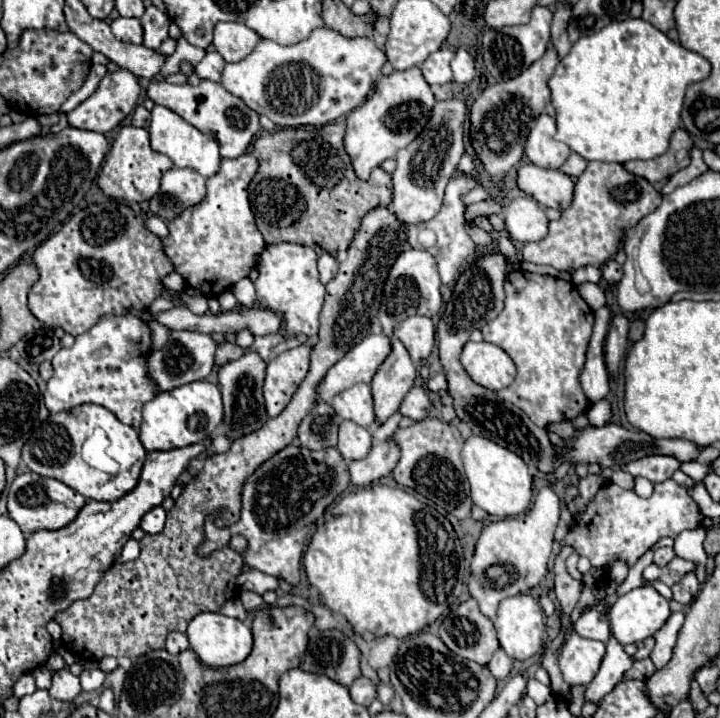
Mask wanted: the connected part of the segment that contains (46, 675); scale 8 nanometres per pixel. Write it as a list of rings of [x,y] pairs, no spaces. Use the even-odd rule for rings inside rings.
[[[45,665],[37,667],[37,669],[33,671],[33,675],[35,675],[35,679],[37,679],[37,687],[39,687],[39,689],[49,689],[49,687],[51,687],[51,671],[49,671]]]

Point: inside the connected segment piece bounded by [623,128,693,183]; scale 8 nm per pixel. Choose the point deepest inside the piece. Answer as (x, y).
(677, 157)

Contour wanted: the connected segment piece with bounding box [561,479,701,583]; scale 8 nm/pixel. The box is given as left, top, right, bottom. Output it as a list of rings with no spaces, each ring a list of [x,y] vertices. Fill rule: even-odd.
[[[673,479],[657,483],[653,495],[647,499],[639,497],[635,491],[625,491],[615,483],[607,483],[597,491],[595,499],[587,503],[587,511],[579,511],[579,515],[575,515],[575,523],[561,541],[561,547],[571,545],[575,553],[587,557],[595,567],[595,581],[605,583],[613,561],[625,561],[633,567],[637,559],[661,537],[675,539],[681,531],[697,529],[699,523],[701,513],[691,497],[691,489],[675,483]]]

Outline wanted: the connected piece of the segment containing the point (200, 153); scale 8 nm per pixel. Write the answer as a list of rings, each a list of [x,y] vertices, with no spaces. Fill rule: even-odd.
[[[153,107],[149,133],[151,133],[151,149],[167,155],[175,167],[187,167],[187,169],[199,171],[203,177],[211,177],[219,171],[221,155],[219,155],[217,141],[211,135],[205,135],[199,129],[195,129],[193,125],[189,125],[183,117],[179,117],[171,109]]]

